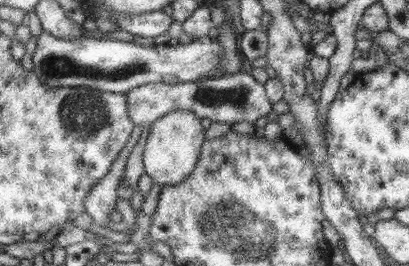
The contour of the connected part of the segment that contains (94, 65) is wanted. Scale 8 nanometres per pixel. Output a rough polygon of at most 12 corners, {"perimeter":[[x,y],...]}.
{"perimeter":[[43,31],[32,73],[53,87],[123,93],[216,75],[212,37],[172,47],[58,39]]}

